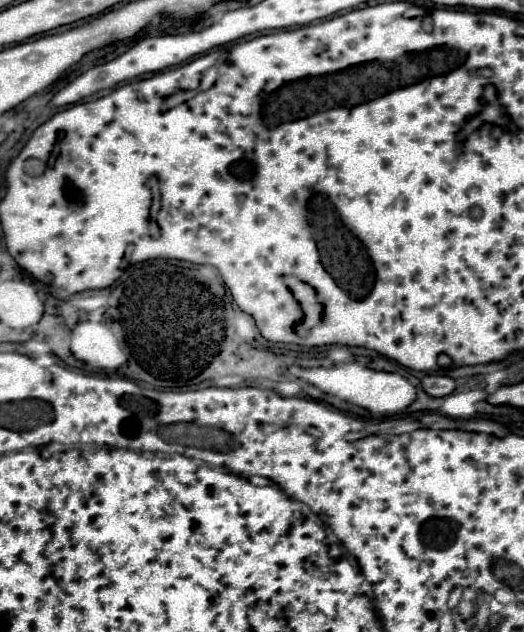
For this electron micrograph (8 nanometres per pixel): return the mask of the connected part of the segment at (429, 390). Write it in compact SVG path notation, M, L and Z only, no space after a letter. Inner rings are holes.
M425 375L421 387L429 397L447 397L455 391L455 381L445 375Z

